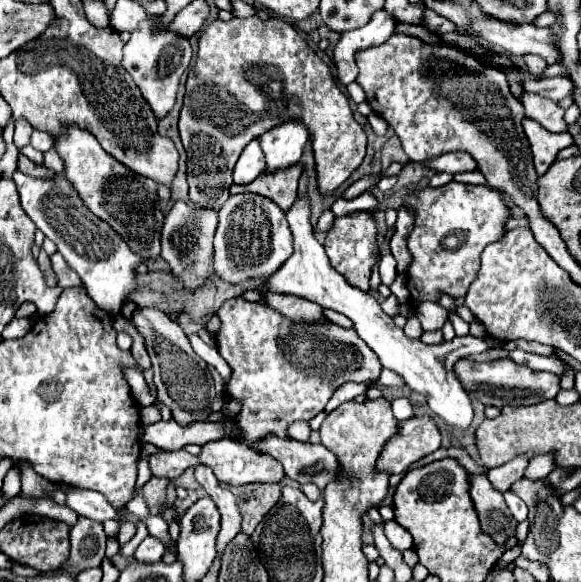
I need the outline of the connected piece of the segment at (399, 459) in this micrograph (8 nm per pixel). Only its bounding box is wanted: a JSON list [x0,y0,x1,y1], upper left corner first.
[376,415,440,473]

